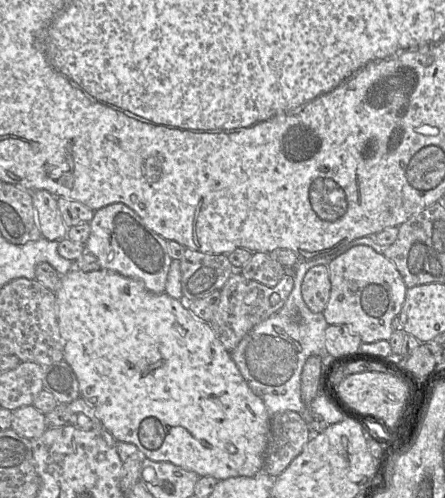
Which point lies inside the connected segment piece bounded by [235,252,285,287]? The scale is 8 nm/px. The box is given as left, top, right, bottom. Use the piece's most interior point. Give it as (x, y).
(261, 267)

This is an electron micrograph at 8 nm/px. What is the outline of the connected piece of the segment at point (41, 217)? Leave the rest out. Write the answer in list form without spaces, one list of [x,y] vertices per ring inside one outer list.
[[[46,190],[29,191],[32,193],[33,205],[43,238],[60,241],[67,235],[65,225],[58,208],[57,198]]]

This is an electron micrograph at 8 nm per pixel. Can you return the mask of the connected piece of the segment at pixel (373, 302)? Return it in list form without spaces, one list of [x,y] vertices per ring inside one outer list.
[[[356,245],[342,253],[328,264],[331,282],[330,297],[323,310],[329,325],[347,325],[358,334],[364,343],[389,340],[392,335],[392,320],[398,316],[405,300],[408,287],[394,263],[367,245]]]

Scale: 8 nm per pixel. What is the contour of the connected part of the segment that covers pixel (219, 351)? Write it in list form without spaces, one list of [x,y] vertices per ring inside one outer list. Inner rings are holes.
[[[73,267],[71,271],[61,277],[61,283],[59,289],[56,291],[56,299],[58,305],[58,324],[60,335],[63,340],[64,349],[64,361],[66,361],[73,369],[80,388],[80,396],[91,405],[94,409],[97,418],[101,421],[103,427],[112,434],[112,436],[117,440],[117,442],[131,443],[137,447],[141,452],[143,458],[148,458],[152,461],[157,462],[171,462],[172,464],[179,466],[185,470],[195,472],[200,477],[214,477],[218,481],[225,480],[231,477],[252,477],[258,472],[263,471],[264,457],[266,454],[266,449],[269,441],[269,429],[270,429],[270,413],[264,404],[264,402],[255,395],[249,388],[248,384],[241,375],[237,365],[231,358],[230,352],[225,349],[221,341],[218,339],[217,335],[211,328],[210,324],[197,319],[189,310],[184,301],[184,299],[174,299],[167,295],[165,292],[160,294],[155,294],[146,289],[142,281],[138,279],[133,279],[125,277],[116,271],[103,269],[91,272],[83,272],[79,269]]]

